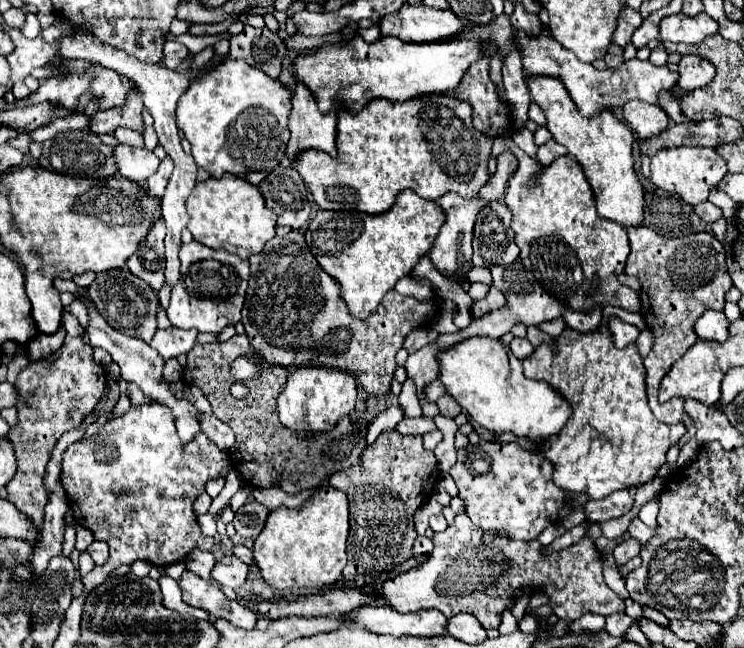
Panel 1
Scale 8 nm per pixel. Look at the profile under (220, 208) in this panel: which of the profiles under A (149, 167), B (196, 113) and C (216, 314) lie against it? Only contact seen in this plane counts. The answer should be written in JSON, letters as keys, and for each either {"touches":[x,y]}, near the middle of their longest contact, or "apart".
{"A":"apart","B":{"touches":[226,174]},"C":{"touches":[219,249]}}

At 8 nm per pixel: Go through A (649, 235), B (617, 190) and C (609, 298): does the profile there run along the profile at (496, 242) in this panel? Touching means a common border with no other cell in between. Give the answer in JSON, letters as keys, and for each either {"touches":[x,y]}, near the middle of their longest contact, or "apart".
{"A":"apart","B":"apart","C":{"touches":[511,227]}}

